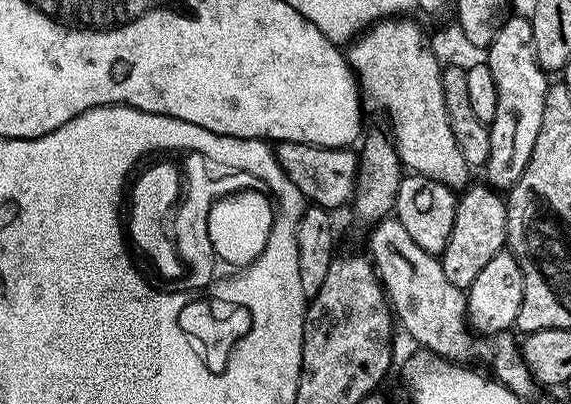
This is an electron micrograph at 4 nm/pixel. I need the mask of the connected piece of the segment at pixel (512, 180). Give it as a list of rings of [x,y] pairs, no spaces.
[[[506,17],[499,32],[495,32],[495,40],[487,47],[491,76],[495,76],[495,88],[499,88],[499,108],[495,108],[495,120],[488,123],[491,150],[485,161],[483,173],[485,173],[484,181],[498,192],[508,192],[521,182],[523,172],[531,160],[531,152],[535,148],[535,136],[539,136],[539,128],[543,124],[543,104],[551,85],[550,75],[542,70],[535,56],[532,21],[528,17],[513,17]]]

